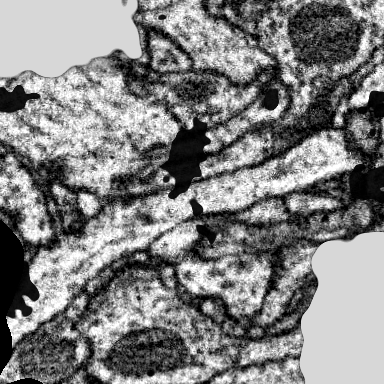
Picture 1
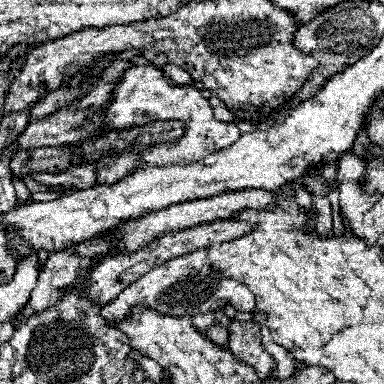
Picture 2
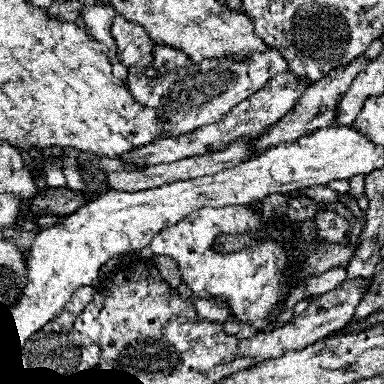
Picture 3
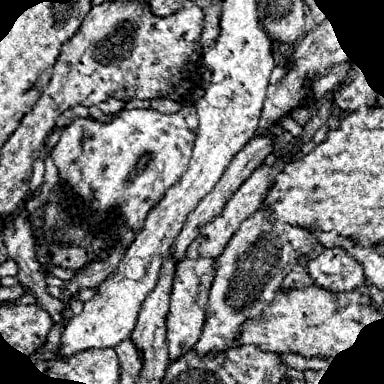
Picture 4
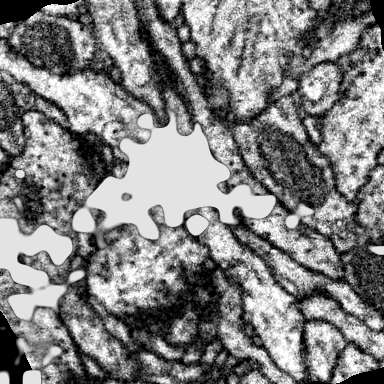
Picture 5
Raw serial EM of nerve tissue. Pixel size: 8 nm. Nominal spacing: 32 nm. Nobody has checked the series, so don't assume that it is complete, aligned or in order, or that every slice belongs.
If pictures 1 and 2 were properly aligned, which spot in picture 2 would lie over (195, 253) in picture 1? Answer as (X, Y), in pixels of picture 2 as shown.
(190, 125)

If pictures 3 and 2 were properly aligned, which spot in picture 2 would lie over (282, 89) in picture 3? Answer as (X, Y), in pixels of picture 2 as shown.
(100, 290)

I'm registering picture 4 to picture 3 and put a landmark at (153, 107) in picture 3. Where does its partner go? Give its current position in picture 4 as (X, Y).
(279, 232)

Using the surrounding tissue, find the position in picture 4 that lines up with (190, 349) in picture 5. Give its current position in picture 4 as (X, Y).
(49, 249)

